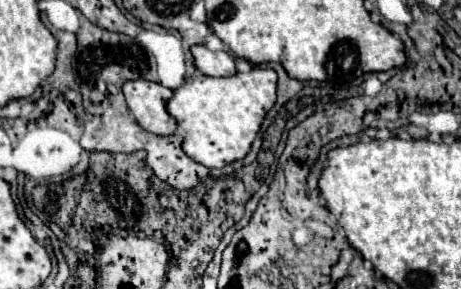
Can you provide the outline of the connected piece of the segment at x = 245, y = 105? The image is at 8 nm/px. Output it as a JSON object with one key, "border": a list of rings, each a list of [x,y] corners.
{"border":[[[252,68],[246,74],[238,72],[228,78],[212,78],[198,74],[174,90],[174,96],[166,102],[166,110],[178,122],[178,128],[184,130],[182,150],[186,152],[186,156],[208,168],[222,168],[248,154],[252,140],[256,138],[260,124],[266,112],[274,106],[274,102],[276,102],[276,72],[270,68]]]}

